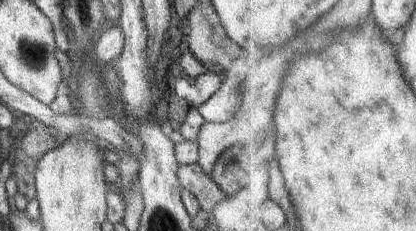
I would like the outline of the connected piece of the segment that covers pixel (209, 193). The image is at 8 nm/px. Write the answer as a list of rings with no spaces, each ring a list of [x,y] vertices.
[[[191,161],[190,165],[180,165],[180,167],[177,168],[177,177],[181,183],[181,187],[188,189],[188,191],[190,191],[190,193],[192,193],[192,195],[198,200],[200,209],[204,209],[208,214],[212,213],[216,203],[220,203],[220,201],[226,199],[226,197],[232,197],[232,194],[225,194],[224,191],[214,183],[211,176],[200,167],[197,161]]]

